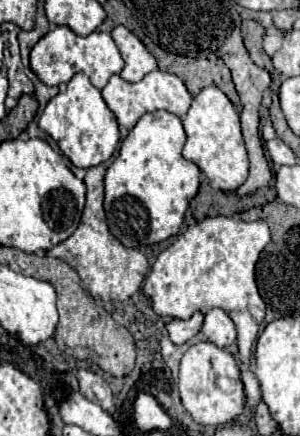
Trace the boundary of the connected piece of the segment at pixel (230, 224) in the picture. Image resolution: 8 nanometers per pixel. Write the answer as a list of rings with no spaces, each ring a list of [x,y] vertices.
[[[215,216],[189,226],[169,248],[165,248],[145,278],[143,294],[151,300],[155,314],[171,318],[189,318],[193,312],[223,308],[237,326],[237,348],[241,382],[245,388],[245,406],[255,408],[261,402],[261,390],[251,372],[251,346],[265,318],[265,302],[255,284],[255,264],[261,250],[269,244],[269,226],[263,220],[245,222],[241,218]]]

